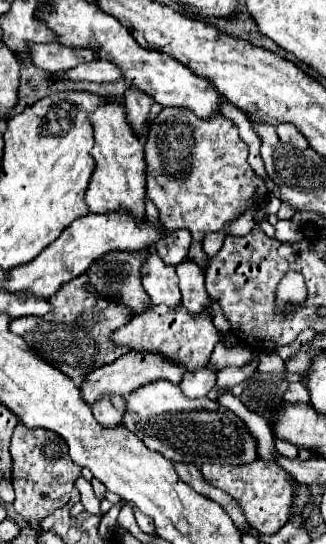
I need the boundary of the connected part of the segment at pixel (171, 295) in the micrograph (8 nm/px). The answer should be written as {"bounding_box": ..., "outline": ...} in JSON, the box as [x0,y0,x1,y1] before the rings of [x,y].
{"bounding_box":[141,252,181,308],"outline":[[[153,252],[141,268],[143,288],[151,296],[153,304],[167,304],[171,308],[181,306],[181,292],[177,286],[175,266],[167,266]]]}

